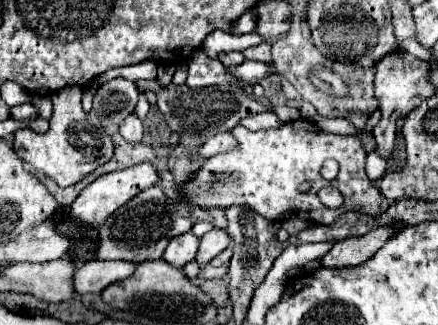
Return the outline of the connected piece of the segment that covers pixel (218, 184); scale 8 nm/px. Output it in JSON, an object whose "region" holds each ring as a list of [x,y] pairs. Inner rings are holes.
{"region":[[[306,118],[288,122],[282,128],[258,132],[236,126],[232,134],[236,136],[238,144],[224,154],[208,158],[196,172],[196,176],[182,186],[180,196],[176,198],[178,202],[220,208],[232,204],[248,204],[254,212],[262,214],[268,220],[286,220],[288,216],[292,216],[302,220],[318,220],[320,224],[332,224],[340,214],[348,210],[364,212],[370,216],[378,214],[382,194],[366,176],[366,150],[358,138],[326,134]],[[326,158],[336,158],[340,164],[340,172],[332,182],[320,176],[320,168]],[[306,180],[312,182],[312,190],[302,194],[298,192],[298,186]],[[324,186],[336,186],[340,190],[340,194],[344,196],[344,204],[340,208],[326,208],[318,200],[318,190]]]}

